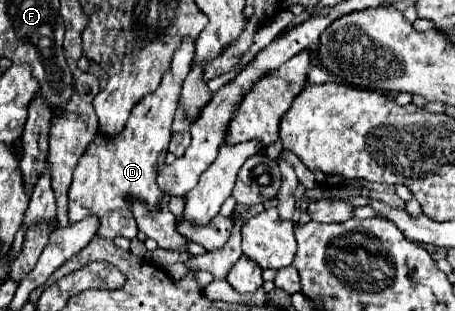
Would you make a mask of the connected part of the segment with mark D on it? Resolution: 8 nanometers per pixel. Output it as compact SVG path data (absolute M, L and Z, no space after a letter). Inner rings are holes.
M184 38L180 48L172 56L170 70L166 70L166 76L162 76L160 86L144 96L130 112L128 122L124 124L124 130L116 134L114 138L100 138L96 136L92 144L86 148L84 156L80 158L76 170L74 170L74 180L68 192L70 208L68 216L70 222L80 222L84 216L98 214L100 216L100 238L114 240L116 236L136 236L136 220L128 208L128 202L138 200L148 204L150 210L158 206L158 202L164 198L162 190L156 184L158 168L164 164L166 152L168 152L168 142L170 142L170 126L174 112L178 108L180 100L180 88L190 72L194 56L194 40Z

